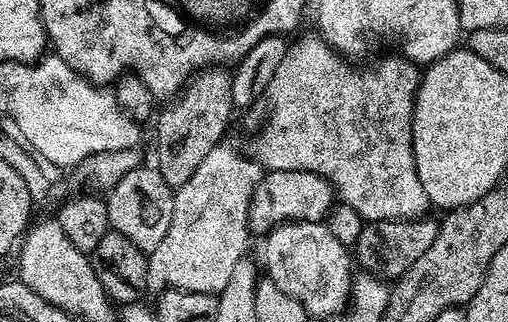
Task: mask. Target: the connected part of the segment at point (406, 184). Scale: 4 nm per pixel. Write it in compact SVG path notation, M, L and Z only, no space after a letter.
M319 34L304 36L297 44L293 43L288 49L286 58L282 58L282 66L278 66L278 71L274 73L274 78L270 82L266 93L267 103L272 103L268 108L268 121L264 124L264 129L256 136L256 152L254 159L261 169L269 172L278 170L306 170L318 174L332 185L332 191L338 197L339 203L350 206L358 210L358 214L364 221L373 220L414 220L425 215L424 211L429 211L430 205L426 198L426 190L422 190L422 182L418 178L418 170L414 166L414 146L412 145L412 115L416 106L416 91L420 89L420 79L422 72L416 64L410 60L405 60L399 54L388 56L385 60L380 60L369 72L352 73L344 64L339 52L330 47L324 37Z

